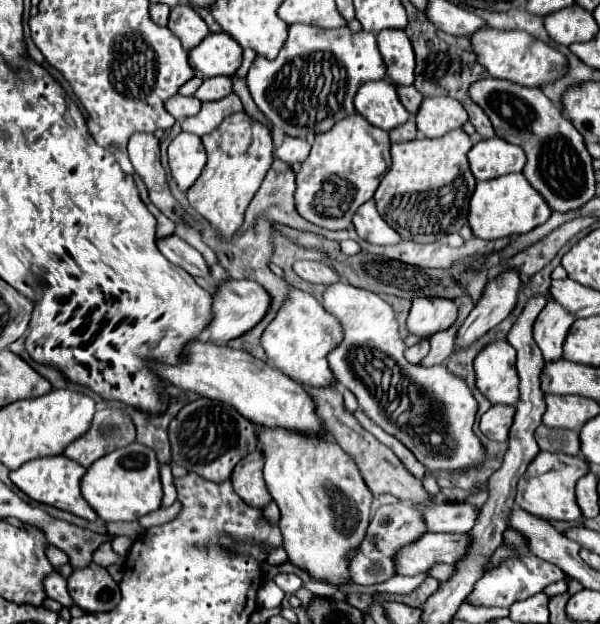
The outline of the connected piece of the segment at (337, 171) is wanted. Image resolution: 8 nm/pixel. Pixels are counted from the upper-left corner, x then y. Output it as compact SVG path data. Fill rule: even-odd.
M360 115L342 119L330 131L316 135L308 159L302 163L296 175L296 211L310 223L342 231L348 229L354 211L368 199L372 199L382 177L390 169L390 139L388 133L372 127Z

